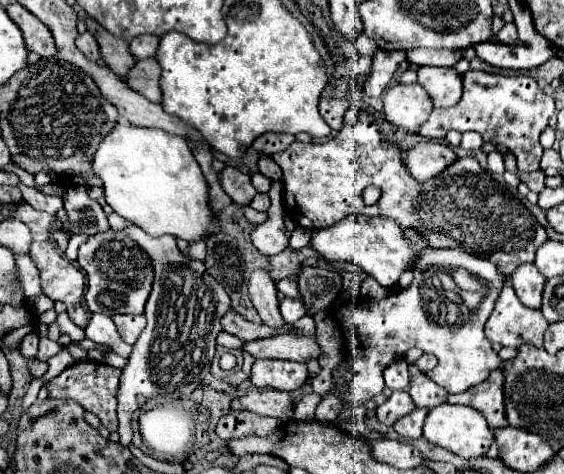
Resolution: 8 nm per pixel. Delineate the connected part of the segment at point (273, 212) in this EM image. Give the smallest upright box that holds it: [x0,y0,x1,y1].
[251,181,291,257]

